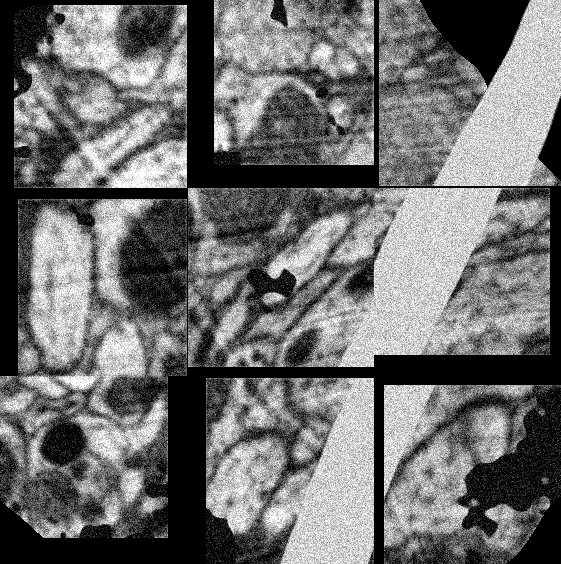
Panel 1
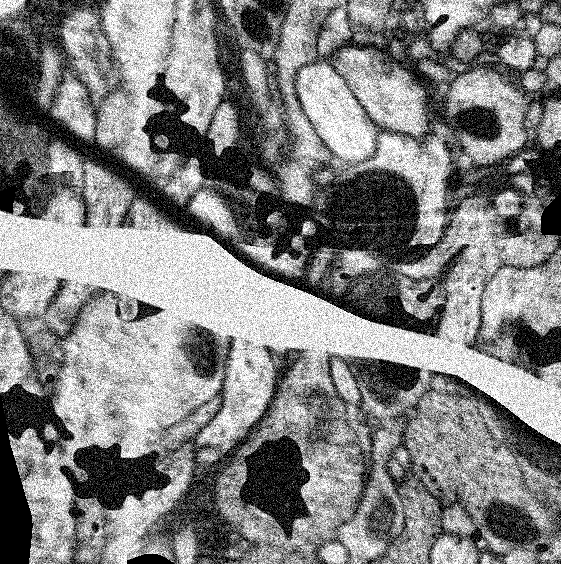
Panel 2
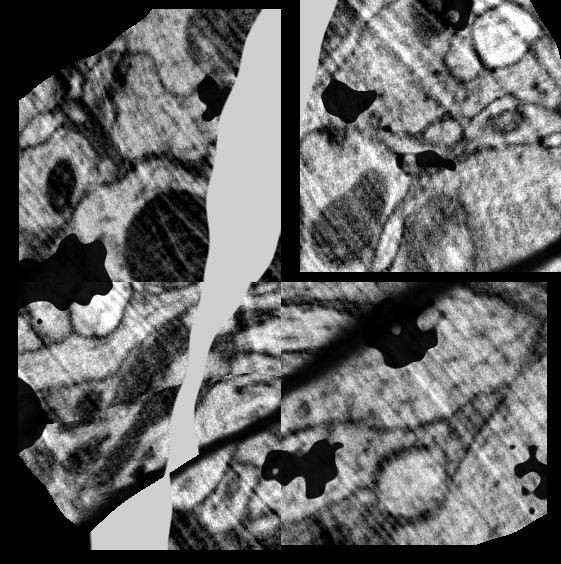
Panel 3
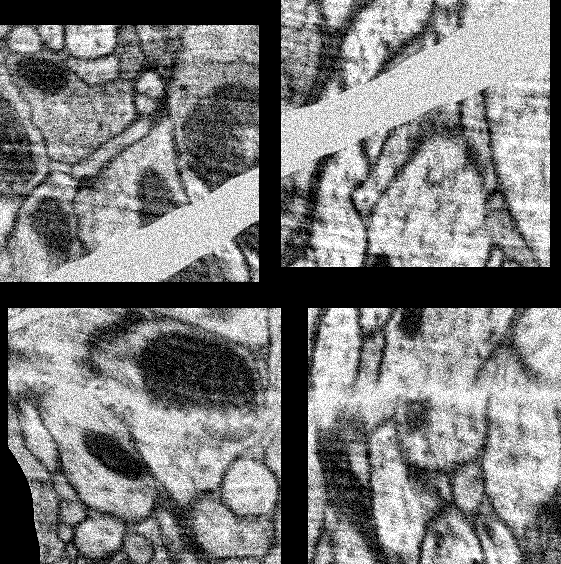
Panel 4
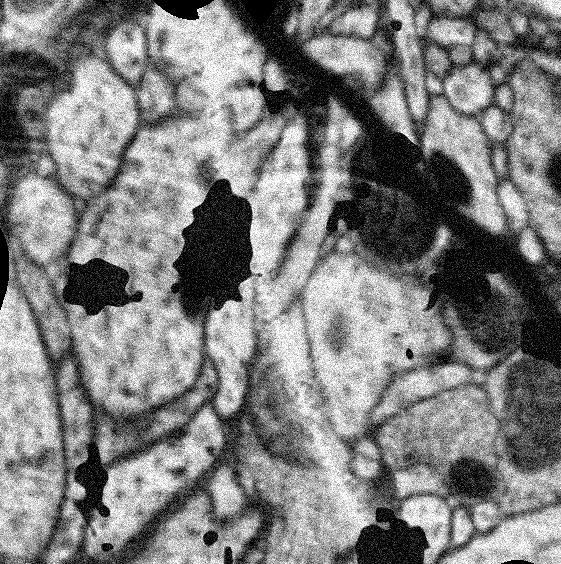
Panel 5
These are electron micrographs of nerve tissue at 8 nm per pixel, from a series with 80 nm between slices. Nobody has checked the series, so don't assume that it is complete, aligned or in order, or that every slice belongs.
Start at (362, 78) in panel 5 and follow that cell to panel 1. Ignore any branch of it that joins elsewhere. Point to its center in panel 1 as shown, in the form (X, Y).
(60, 287)

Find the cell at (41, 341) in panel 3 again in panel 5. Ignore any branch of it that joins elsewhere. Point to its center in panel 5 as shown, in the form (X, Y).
(360, 20)

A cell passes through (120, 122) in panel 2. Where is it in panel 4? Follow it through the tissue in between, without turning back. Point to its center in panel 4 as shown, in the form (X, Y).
(465, 485)

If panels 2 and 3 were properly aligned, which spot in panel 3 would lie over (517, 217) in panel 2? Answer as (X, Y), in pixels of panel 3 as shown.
(115, 78)

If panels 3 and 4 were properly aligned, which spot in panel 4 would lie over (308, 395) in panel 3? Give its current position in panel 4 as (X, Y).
(446, 375)

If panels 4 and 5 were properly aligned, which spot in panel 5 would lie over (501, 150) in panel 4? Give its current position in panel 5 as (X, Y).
(48, 422)

